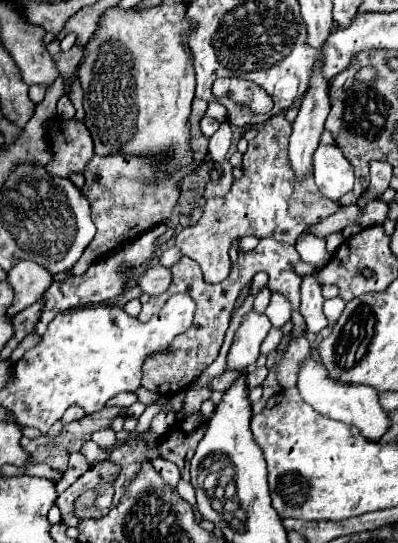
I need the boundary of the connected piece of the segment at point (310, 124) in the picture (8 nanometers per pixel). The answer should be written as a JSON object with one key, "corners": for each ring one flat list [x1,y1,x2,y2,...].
{"corners":[[317,63,315,75,311,77,311,87,303,97,289,141,289,161,299,183,313,173,313,153,319,147,319,137,323,133,323,123,327,115,329,115,327,81,323,79]]}

